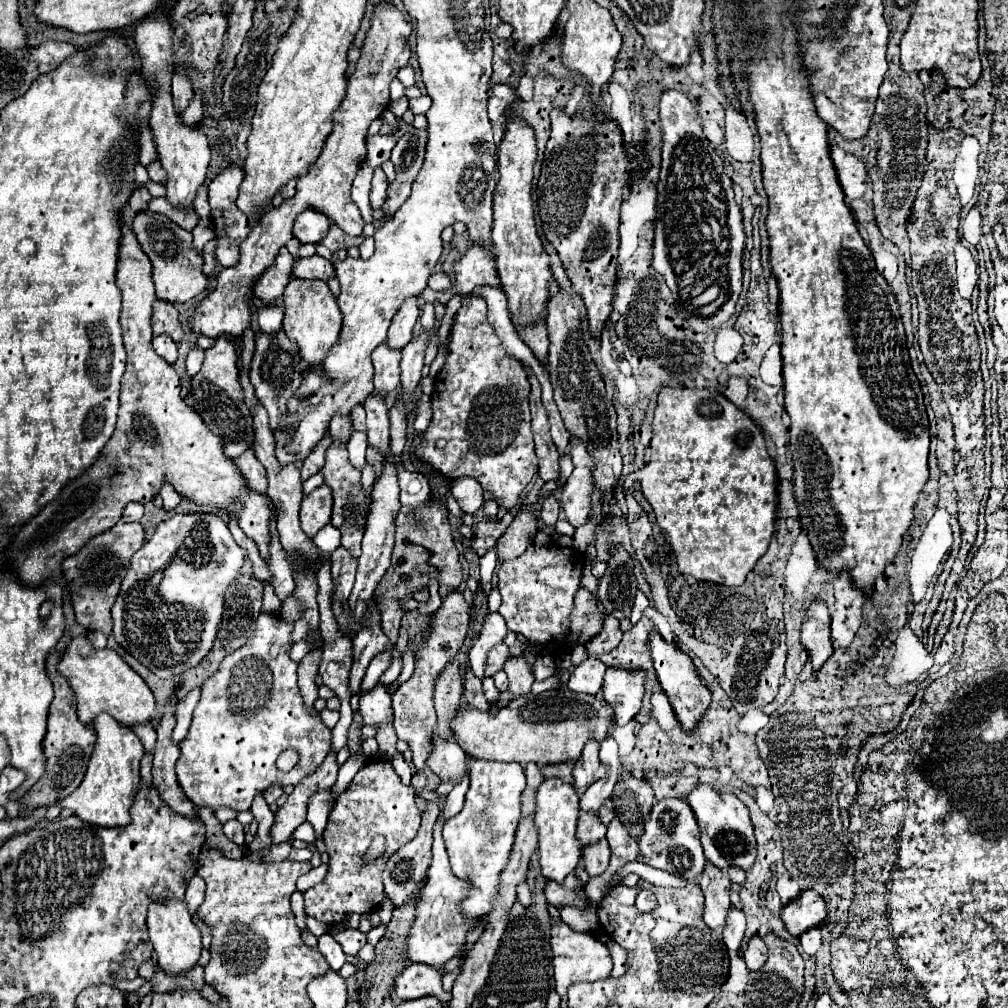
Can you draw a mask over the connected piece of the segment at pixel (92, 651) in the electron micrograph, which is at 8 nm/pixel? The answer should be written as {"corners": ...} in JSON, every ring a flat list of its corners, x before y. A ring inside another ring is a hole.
{"corners":[[78,636,66,648,62,660,58,662,58,670,68,680,70,688,76,696,78,718,82,724,92,726,92,720,100,712,110,714,124,726,134,726,134,724,152,720,154,710,156,710,154,696,152,696,150,688,146,686,146,682,118,656,118,652,114,652,110,648,98,650,90,644,90,640,86,636]]}

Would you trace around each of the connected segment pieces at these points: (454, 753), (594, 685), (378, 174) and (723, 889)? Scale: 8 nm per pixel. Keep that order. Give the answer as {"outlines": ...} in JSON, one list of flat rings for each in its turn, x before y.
{"outlines":[[[432,736,432,754,426,764,432,772,440,776,440,780,452,780,458,784,466,772,466,754,454,740,440,740,440,736]],[[590,656,590,658,586,658,580,666,576,666,570,672,568,688,574,690,574,692,582,692,582,694,592,694,594,696,602,688,604,672,606,672,606,666,598,658]],[[378,166,378,168,374,170,374,180,372,180,372,190,370,193,370,202,374,209,381,208,387,197,387,189,388,178,386,178,384,170]],[[706,864,700,880,700,888,706,898,704,922,712,930,722,930,730,908,730,878,714,864]]]}

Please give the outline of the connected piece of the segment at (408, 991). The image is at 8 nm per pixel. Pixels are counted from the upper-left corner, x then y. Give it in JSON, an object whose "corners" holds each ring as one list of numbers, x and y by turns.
{"corners":[[424,964,406,966,404,972,396,976,394,992,400,1000,416,1000,424,996,436,996,444,1002,450,1000,450,996,446,996,442,990,442,974,436,968]]}

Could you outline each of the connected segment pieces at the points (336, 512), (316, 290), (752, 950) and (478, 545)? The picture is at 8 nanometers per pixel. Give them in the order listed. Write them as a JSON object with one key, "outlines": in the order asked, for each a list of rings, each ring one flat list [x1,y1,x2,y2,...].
{"outlines":[[[346,438,332,440,330,448,326,450,326,462,324,468,320,470,324,476,324,484,332,488,334,496,334,508,332,508,332,520,330,524,342,532,342,546,350,550,354,558,360,556,362,552,362,536,364,536,364,522,370,510,370,500,366,500,362,492,362,472,354,468,348,460,348,450,346,450]],[[294,278,288,282,288,288,284,290,284,330,288,338,292,338,298,344,300,356,308,364,308,368,320,370,322,360,338,340,340,326,342,326,342,312,324,280]],[[758,934,752,936,752,938,748,940,748,948,746,948,746,952,744,952,746,966,748,966,750,970,760,970,760,968,764,966,766,958,768,958,768,950,766,950,764,940,762,940]],[[508,512,503,518,484,518,474,526,474,538,472,538,472,550,482,556,488,548,496,546,496,540,506,531,514,516]]]}

